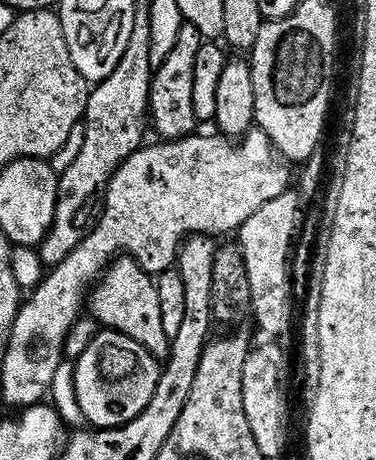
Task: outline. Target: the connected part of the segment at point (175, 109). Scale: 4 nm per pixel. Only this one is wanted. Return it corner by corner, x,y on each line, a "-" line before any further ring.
185,23
174,38
174,47
161,64
155,65
152,81
148,87
147,115
152,116
152,128
157,137
164,140
178,140
182,136
191,136
197,131
198,121
194,114
193,87
194,61
198,55
198,46
202,42
200,31
193,24

